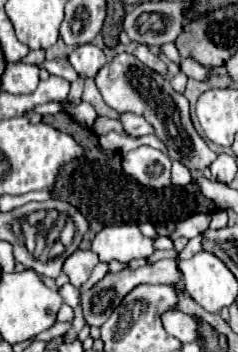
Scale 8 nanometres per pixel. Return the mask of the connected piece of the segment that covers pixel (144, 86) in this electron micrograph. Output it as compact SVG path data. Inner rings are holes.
M117 54L99 70L95 82L107 106L115 108L117 112L133 112L147 118L155 126L157 136L167 144L169 156L173 160L181 160L191 172L203 170L211 164L211 160L215 160L215 152L201 140L191 124L187 98L183 94L177 94L165 76L147 68L133 54Z

